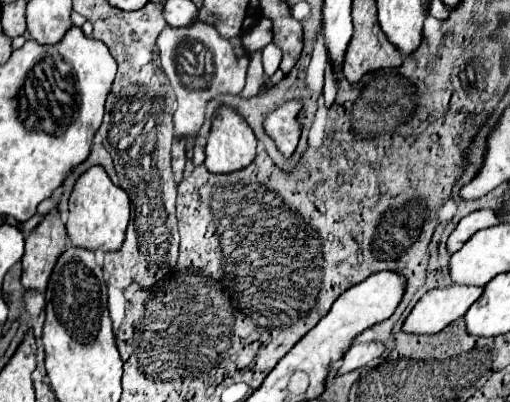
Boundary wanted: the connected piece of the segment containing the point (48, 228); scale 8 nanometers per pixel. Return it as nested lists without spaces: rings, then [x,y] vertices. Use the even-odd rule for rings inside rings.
[[[58,211],[48,213],[42,223],[26,237],[26,251],[22,257],[22,287],[30,291],[46,291],[48,279],[58,257],[66,251],[68,237]]]

